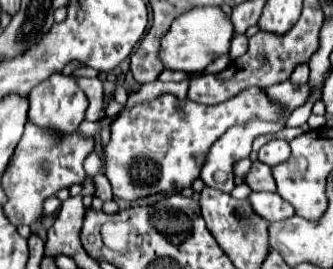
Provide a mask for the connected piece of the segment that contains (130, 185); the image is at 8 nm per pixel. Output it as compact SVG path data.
M250 86L238 96L226 100L224 104L198 104L192 100L180 100L174 94L160 94L152 102L140 102L128 110L122 110L120 116L110 126L110 144L106 146L106 178L110 180L112 192L116 198L122 198L124 202L134 202L152 194L160 192L182 192L186 188L192 188L192 182L200 178L202 164L206 162L206 152L210 152L210 146L218 136L222 136L232 126L248 124L250 120L266 120L266 122L278 122L284 116L282 104L270 100L266 96L264 88Z

